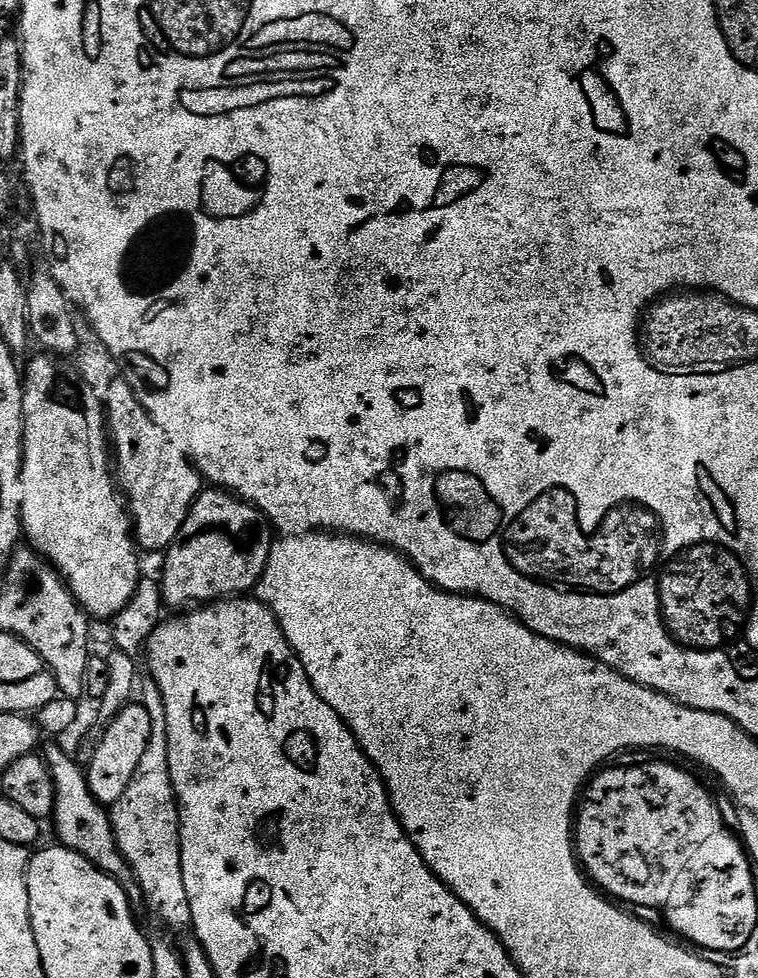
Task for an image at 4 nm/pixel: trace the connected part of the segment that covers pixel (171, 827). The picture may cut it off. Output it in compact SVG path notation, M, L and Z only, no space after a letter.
M154 734L150 738L146 754L142 754L142 762L138 762L130 786L126 786L126 794L111 805L110 815L116 845L136 875L146 908L166 927L187 929L192 923L192 911L190 898L186 898L186 882L182 882L180 809L170 782L167 735Z

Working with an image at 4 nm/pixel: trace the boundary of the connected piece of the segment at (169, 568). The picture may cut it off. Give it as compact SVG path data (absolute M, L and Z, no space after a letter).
M227 490L201 491L188 511L182 530L176 535L176 541L166 549L163 557L162 591L165 605L169 609L176 608L172 610L188 610L193 606L211 604L225 598L240 598L251 593L268 565L268 555L273 543L274 532L267 516L263 516L253 504L246 503Z

